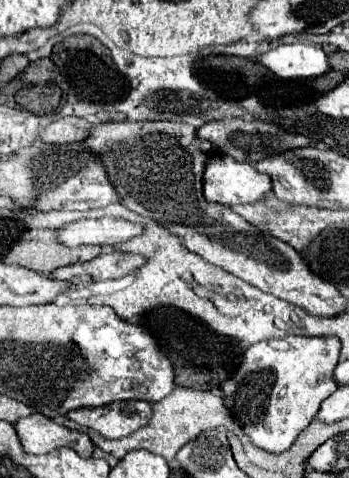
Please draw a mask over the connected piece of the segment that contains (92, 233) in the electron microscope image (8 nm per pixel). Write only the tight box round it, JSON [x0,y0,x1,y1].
[57,218,143,248]

